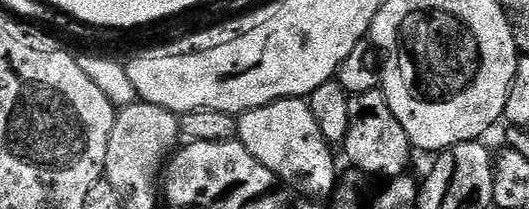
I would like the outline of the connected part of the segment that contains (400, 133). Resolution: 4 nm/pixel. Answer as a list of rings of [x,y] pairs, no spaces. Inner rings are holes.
[[[382,90],[350,96],[348,107],[348,135],[342,141],[341,150],[347,154],[350,166],[364,176],[376,175],[377,178],[383,179],[382,181],[408,174],[407,166],[411,163],[413,148],[405,129],[401,129],[401,121],[393,117],[393,109],[389,109]]]

